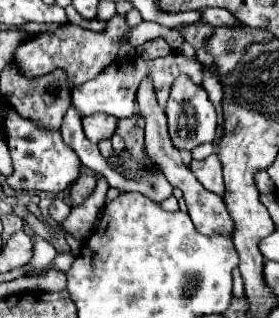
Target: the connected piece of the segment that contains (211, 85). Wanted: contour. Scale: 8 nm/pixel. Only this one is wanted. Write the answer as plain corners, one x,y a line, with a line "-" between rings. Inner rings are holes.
207,67
203,69
203,87
205,91
209,93
217,113
219,113
219,105
221,105
221,99
223,99
223,85
219,83
219,79
215,77
215,73
211,73

